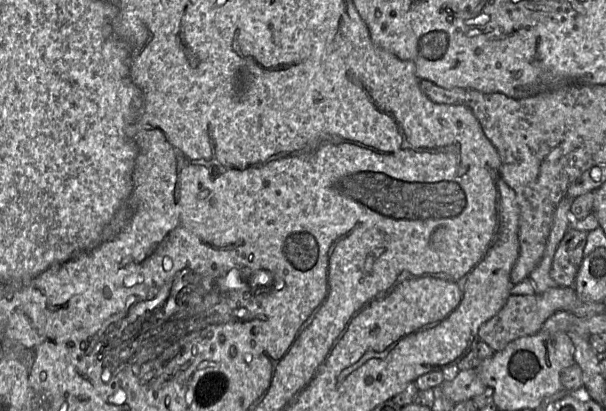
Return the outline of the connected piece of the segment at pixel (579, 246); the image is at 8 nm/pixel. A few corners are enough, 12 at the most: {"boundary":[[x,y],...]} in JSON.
{"boundary":[[569,229],[553,257],[550,276],[573,287],[588,232]]}

